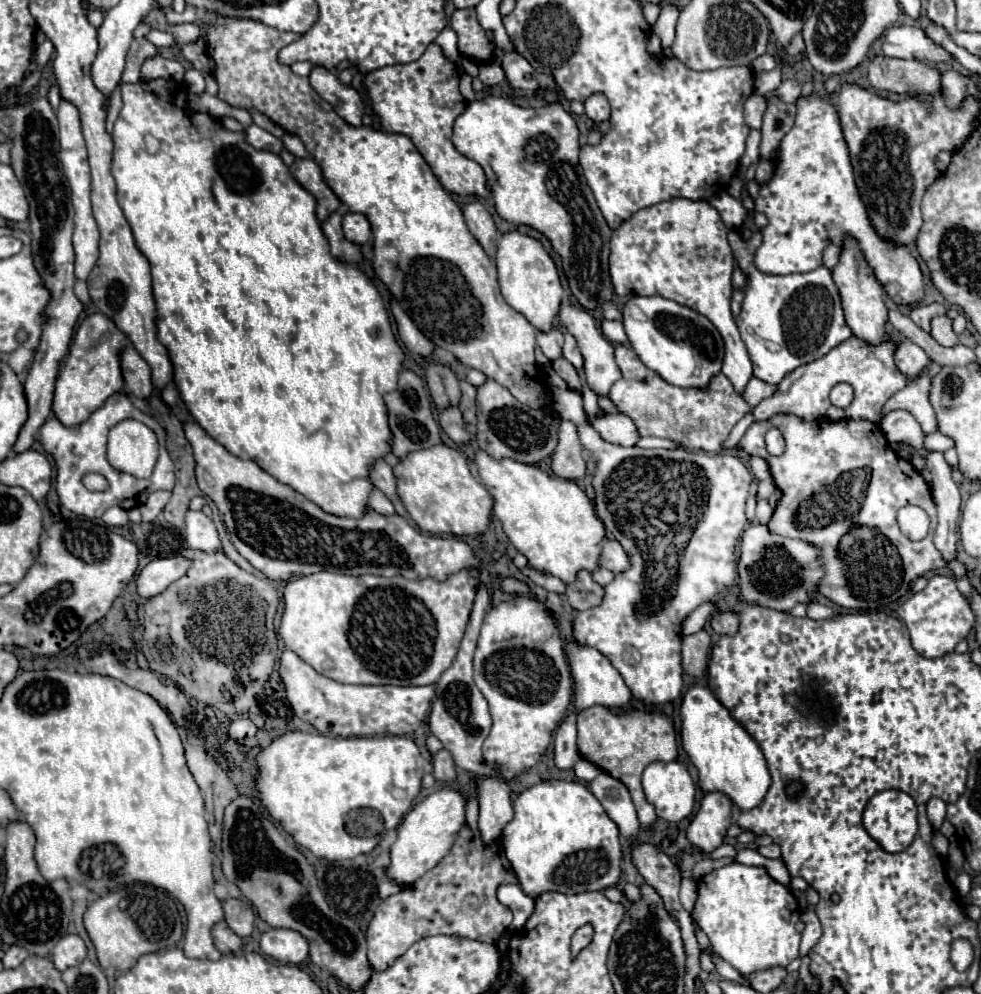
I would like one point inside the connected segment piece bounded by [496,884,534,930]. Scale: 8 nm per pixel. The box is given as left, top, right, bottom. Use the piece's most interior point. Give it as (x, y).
(511, 895)

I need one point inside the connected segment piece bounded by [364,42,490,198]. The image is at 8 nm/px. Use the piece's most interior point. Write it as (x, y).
(415, 99)

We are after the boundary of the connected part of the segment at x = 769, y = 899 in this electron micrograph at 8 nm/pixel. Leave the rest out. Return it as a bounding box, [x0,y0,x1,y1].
[692,862,800,974]

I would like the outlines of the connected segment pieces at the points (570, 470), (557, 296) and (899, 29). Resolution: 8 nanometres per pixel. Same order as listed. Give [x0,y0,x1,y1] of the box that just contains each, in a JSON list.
[[552,422,586,480],[494,230,562,332],[882,26,952,62]]

